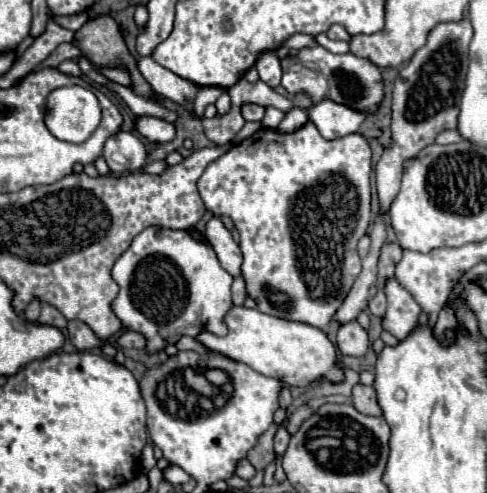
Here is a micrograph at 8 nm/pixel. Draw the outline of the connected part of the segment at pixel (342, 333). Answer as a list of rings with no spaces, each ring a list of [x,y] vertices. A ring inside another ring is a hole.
[[[349,322],[347,326],[339,326],[337,330],[337,350],[345,356],[363,356],[369,348],[367,332],[357,324]]]

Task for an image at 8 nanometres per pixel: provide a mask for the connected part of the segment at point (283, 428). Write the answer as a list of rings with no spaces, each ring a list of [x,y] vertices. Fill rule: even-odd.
[[[287,420],[279,426],[279,430],[277,430],[277,434],[275,434],[275,454],[277,454],[277,458],[281,458],[283,454],[285,454],[285,450],[287,450],[287,444],[289,444],[289,432],[287,432]]]

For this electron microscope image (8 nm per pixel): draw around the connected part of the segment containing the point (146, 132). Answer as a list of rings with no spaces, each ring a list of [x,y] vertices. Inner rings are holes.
[[[143,116],[137,120],[137,130],[151,142],[171,142],[175,138],[175,124],[171,122],[165,122],[165,120],[159,120],[159,118],[149,118],[149,116]]]

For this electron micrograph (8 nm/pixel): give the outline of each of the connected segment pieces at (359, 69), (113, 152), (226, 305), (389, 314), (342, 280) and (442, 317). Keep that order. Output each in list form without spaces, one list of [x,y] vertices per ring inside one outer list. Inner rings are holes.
[[[323,46],[303,48],[303,50],[299,50],[299,54],[295,58],[289,58],[289,56],[283,58],[281,66],[283,66],[281,86],[291,94],[299,94],[299,92],[307,94],[313,100],[313,104],[317,104],[321,100],[333,100],[333,102],[345,104],[353,110],[373,114],[373,112],[377,112],[379,104],[385,98],[381,68],[375,66],[371,60],[359,58],[351,52],[331,54]]]
[[[119,132],[111,136],[105,144],[103,158],[107,160],[111,172],[125,174],[143,168],[147,160],[147,148],[141,138],[131,132]]]
[[[153,226],[143,230],[115,262],[113,280],[119,284],[119,296],[111,304],[113,312],[127,330],[137,330],[147,338],[149,352],[163,350],[167,340],[175,344],[181,336],[195,336],[199,330],[227,334],[223,316],[233,306],[233,276],[219,266],[211,246],[195,240],[187,230]]]
[[[391,278],[385,286],[387,294],[387,312],[383,316],[383,330],[393,334],[397,340],[405,340],[419,326],[419,304],[395,278]]]
[[[307,122],[303,128],[291,134],[281,134],[277,130],[261,128],[253,136],[245,138],[243,142],[235,144],[229,152],[225,152],[221,158],[211,162],[201,178],[197,180],[197,190],[201,194],[201,200],[205,202],[205,208],[213,212],[215,216],[229,216],[241,236],[241,252],[243,252],[243,280],[247,284],[247,294],[257,302],[257,310],[269,316],[285,318],[285,320],[297,320],[305,322],[315,328],[325,328],[331,322],[331,314],[341,306],[343,298],[351,290],[355,278],[361,272],[361,258],[357,254],[357,242],[367,232],[369,220],[371,220],[371,148],[367,140],[361,134],[349,134],[337,140],[325,140],[319,130],[311,122]]]
[[[445,305],[438,315],[438,320],[433,327],[434,336],[443,342],[445,340],[445,330],[452,328],[452,324],[458,324],[451,306]]]

